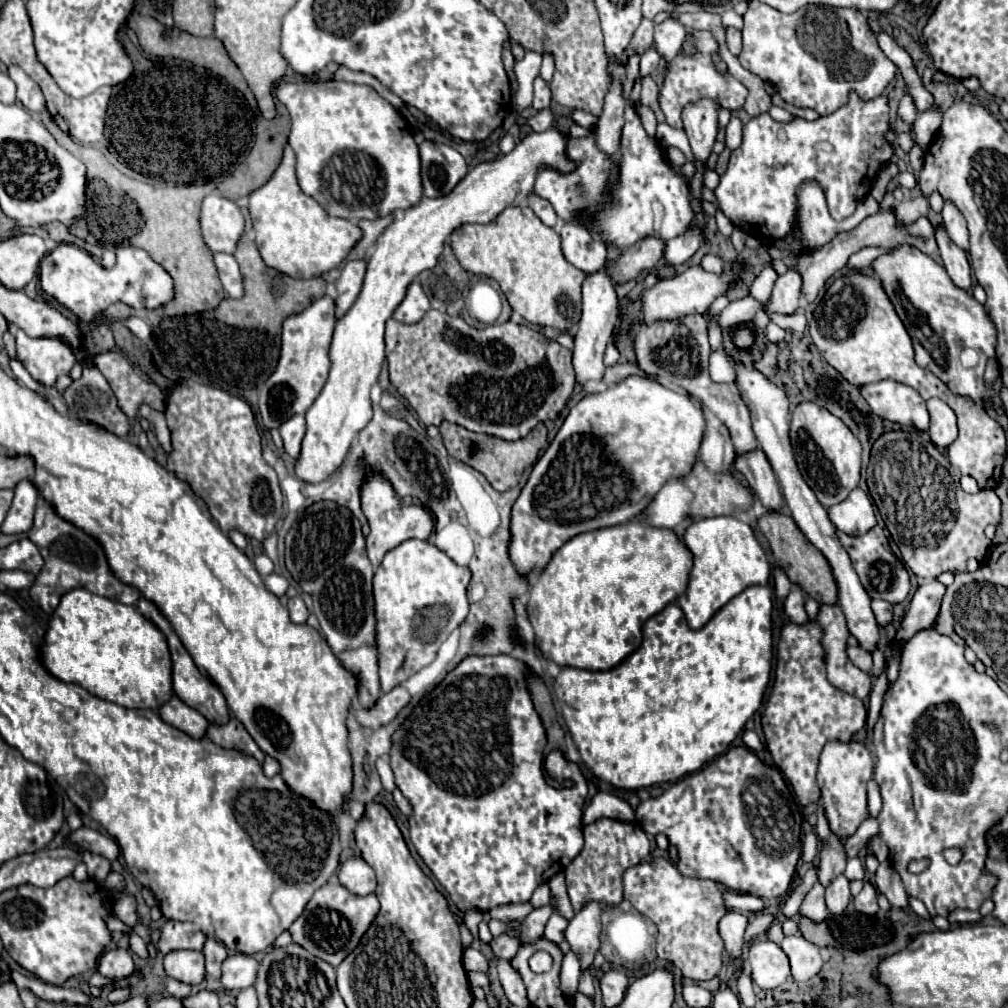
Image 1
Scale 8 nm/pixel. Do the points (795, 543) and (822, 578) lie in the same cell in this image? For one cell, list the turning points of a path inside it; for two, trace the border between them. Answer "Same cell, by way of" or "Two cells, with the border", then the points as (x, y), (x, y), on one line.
Same cell, by way of (805, 563)

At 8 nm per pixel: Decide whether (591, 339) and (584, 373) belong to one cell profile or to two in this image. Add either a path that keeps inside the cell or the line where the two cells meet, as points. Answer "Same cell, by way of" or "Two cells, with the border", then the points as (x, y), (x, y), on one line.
Same cell, by way of (584, 356)

